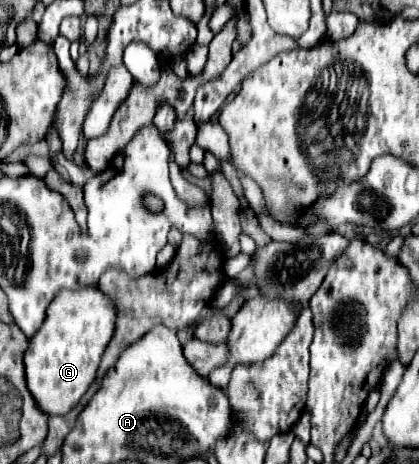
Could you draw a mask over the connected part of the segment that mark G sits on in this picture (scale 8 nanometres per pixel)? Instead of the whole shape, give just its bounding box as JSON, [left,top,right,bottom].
[25,286,115,416]

